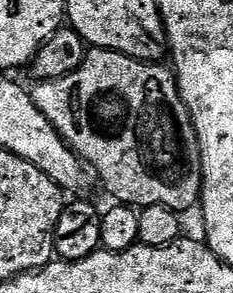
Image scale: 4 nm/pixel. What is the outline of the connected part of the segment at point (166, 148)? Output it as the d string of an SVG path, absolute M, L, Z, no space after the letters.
M89 49L84 63L70 76L49 82L37 81L31 91L37 108L54 124L54 128L68 147L108 185L113 199L143 208L162 204L177 212L185 212L199 203L204 189L204 169L200 155L200 141L186 104L180 99L175 73L167 65L140 62L113 50Z

